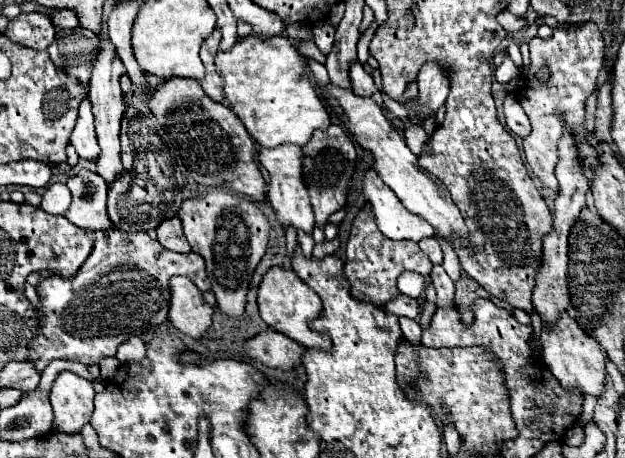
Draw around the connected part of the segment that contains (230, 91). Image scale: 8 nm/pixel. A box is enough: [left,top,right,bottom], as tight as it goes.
[216,37,330,149]

